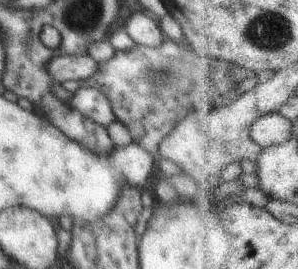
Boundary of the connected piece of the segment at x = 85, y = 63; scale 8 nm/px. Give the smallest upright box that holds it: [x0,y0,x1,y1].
[47,54,99,83]

